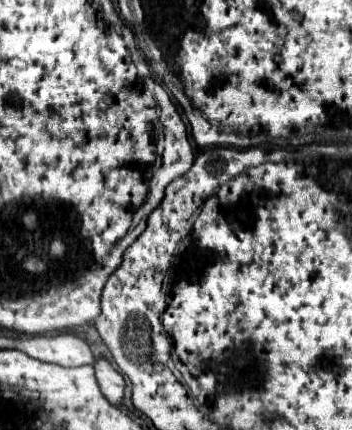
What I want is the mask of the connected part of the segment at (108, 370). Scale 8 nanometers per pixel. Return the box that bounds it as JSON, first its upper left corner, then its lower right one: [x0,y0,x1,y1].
[95,357,125,405]

